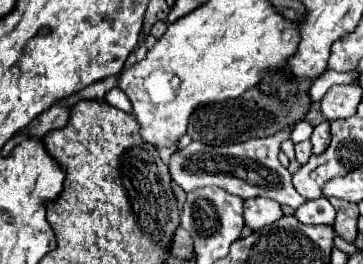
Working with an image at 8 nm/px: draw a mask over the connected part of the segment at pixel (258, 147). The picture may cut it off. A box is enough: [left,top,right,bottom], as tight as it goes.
[169,127,307,209]

